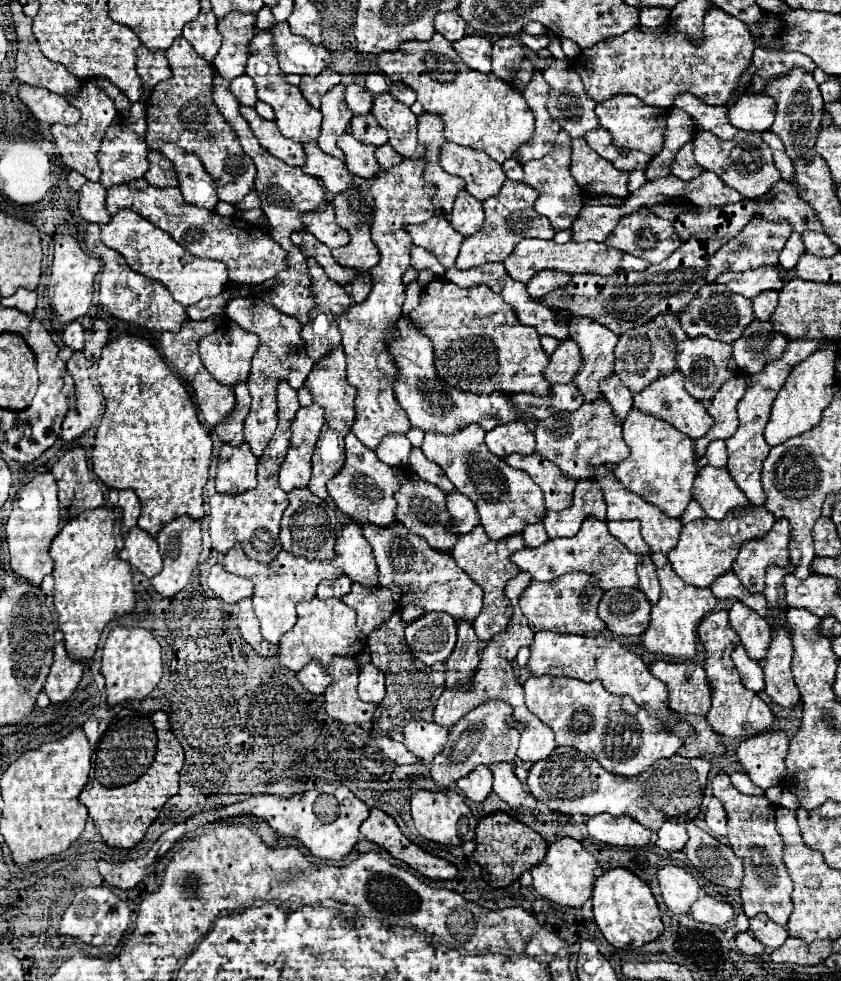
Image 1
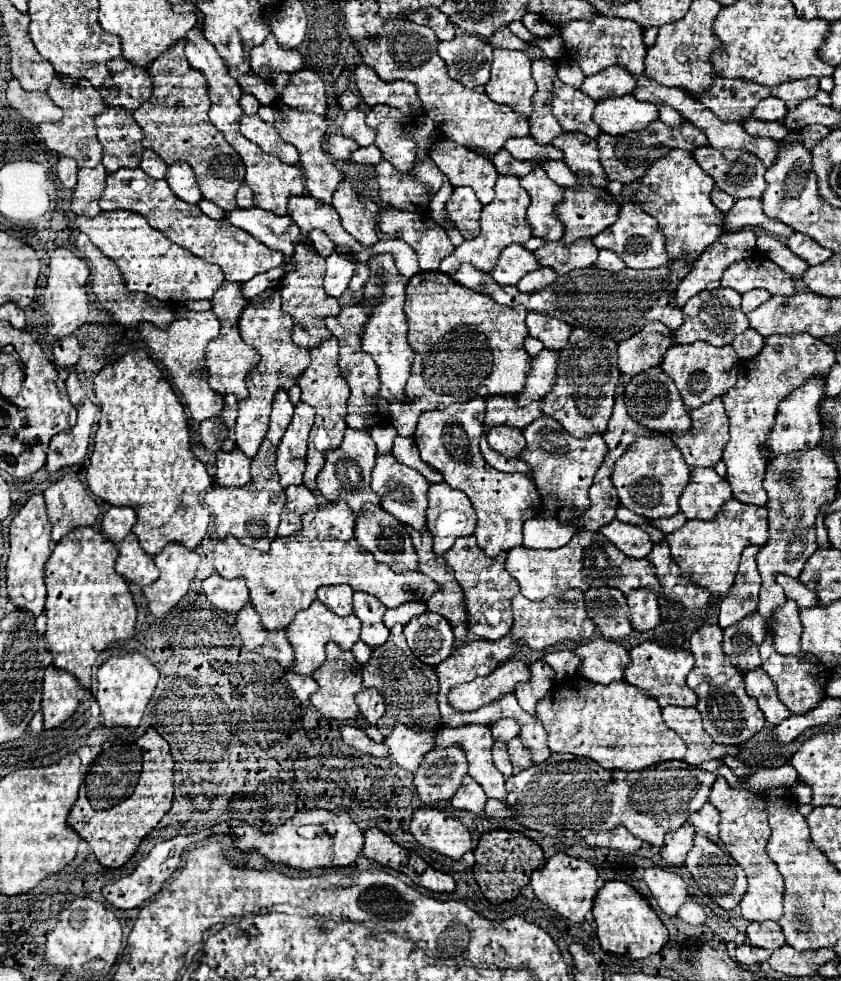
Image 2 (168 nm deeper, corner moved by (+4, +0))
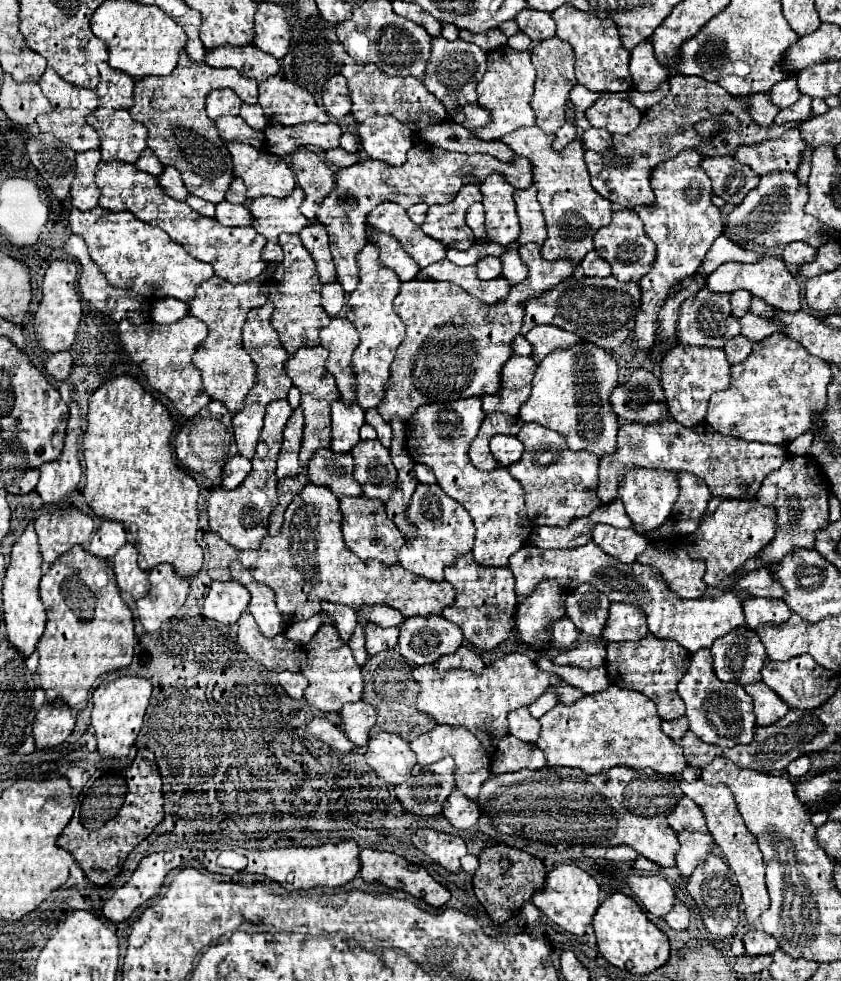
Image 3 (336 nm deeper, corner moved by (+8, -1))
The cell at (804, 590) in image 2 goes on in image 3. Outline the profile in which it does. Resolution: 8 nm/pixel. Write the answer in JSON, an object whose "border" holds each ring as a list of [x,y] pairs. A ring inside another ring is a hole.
{"border":[[[759,568],[745,574],[737,584],[731,586],[733,592],[749,592],[751,596],[761,598],[781,598],[781,588],[777,588],[777,580],[769,576],[769,568]]]}

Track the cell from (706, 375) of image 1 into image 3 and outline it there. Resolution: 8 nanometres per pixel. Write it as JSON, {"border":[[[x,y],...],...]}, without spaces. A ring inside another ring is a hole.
{"border":[[[679,346],[667,352],[661,362],[661,386],[665,392],[667,410],[681,426],[697,426],[705,420],[707,402],[713,392],[721,392],[729,386],[729,362],[721,348],[693,348]]]}

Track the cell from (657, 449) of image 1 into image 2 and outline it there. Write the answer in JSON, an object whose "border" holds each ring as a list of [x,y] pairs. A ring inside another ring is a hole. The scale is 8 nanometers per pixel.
{"border":[[[641,435],[615,461],[611,481],[619,493],[619,501],[627,509],[647,519],[659,519],[679,513],[679,497],[689,483],[689,475],[691,469],[685,465],[685,459],[673,439],[665,435]]]}

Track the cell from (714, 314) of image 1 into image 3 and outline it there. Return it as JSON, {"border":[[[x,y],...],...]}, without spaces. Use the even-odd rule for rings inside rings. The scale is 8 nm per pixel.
{"border":[[[703,286],[693,298],[687,298],[681,304],[679,322],[677,322],[677,334],[679,334],[679,344],[723,348],[729,338],[741,334],[739,320],[731,312],[729,294],[715,294],[707,286]]]}

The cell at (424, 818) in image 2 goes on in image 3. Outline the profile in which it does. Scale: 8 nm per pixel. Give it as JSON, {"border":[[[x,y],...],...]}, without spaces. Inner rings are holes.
{"border":[[[419,830],[411,840],[423,854],[427,854],[433,862],[443,866],[445,870],[449,872],[461,870],[459,860],[467,854],[467,848],[459,836],[451,836],[435,830]]]}

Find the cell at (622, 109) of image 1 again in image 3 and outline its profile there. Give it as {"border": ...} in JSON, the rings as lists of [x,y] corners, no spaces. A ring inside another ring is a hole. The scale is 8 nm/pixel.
{"border":[[[627,92],[603,94],[591,108],[585,110],[585,118],[593,128],[603,128],[611,134],[629,134],[641,120],[641,110],[631,104]]]}

